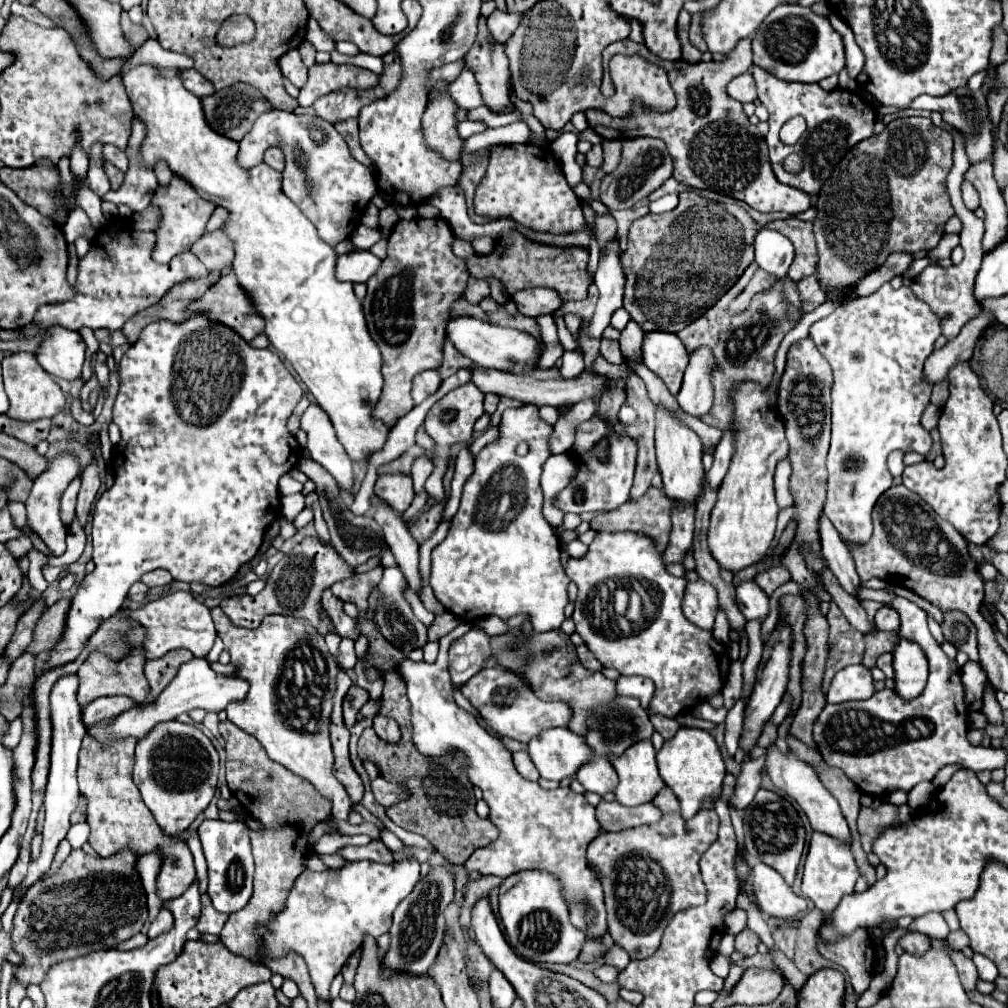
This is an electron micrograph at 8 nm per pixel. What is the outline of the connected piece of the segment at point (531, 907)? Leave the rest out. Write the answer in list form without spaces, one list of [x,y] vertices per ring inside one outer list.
[[[519,871],[501,883],[499,917],[517,955],[531,963],[571,963],[583,949],[585,933],[569,919],[561,881],[547,871]]]

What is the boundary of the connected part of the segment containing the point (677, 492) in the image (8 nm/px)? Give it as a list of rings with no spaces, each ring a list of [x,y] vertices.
[[[663,405],[655,407],[655,423],[657,423],[655,425],[655,449],[657,449],[659,473],[663,477],[663,489],[669,499],[693,503],[697,495],[701,493],[703,479],[705,479],[705,471],[701,463],[703,443],[693,429],[689,429],[671,409]]]

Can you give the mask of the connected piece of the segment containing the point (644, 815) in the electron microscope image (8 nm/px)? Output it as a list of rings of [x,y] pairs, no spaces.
[[[603,801],[597,805],[597,821],[605,831],[623,831],[647,823],[659,823],[661,809],[645,803],[639,807],[625,807],[617,801]]]

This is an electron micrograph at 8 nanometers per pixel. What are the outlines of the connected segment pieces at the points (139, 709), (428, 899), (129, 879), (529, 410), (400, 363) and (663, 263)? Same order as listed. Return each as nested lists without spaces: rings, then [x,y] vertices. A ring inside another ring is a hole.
[[[191,659],[191,661],[187,661],[187,663],[183,663],[179,667],[179,673],[161,691],[161,695],[157,697],[157,701],[153,701],[153,703],[135,703],[131,709],[119,713],[109,723],[97,723],[97,725],[89,727],[87,733],[107,749],[111,743],[115,743],[119,739],[127,739],[127,737],[143,739],[157,723],[177,719],[181,713],[197,709],[197,707],[213,711],[213,713],[219,713],[219,711],[223,711],[227,707],[229,701],[237,701],[237,699],[241,701],[241,699],[245,699],[245,693],[247,693],[247,681],[233,679],[233,677],[227,679],[223,675],[217,675],[209,667],[209,663],[205,659]]]
[[[445,867],[431,869],[427,877],[423,877],[415,889],[401,901],[401,905],[393,913],[391,945],[385,955],[385,971],[405,971],[413,975],[425,975],[429,967],[435,963],[439,953],[443,933],[445,933],[445,919],[443,911],[453,901],[453,877],[447,873]]]
[[[81,849],[71,851],[71,855],[65,859],[57,875],[29,887],[25,899],[21,901],[15,913],[13,919],[15,927],[11,933],[11,941],[13,941],[13,949],[25,959],[15,975],[23,985],[41,983],[49,965],[91,953],[93,949],[105,949],[119,941],[125,941],[141,931],[145,919],[147,919],[145,893],[139,875],[135,873],[133,853],[117,853],[117,857],[103,859],[103,857],[87,855]]]
[[[521,405],[509,407],[503,411],[499,423],[499,437],[485,445],[481,453],[475,457],[475,471],[467,479],[461,495],[461,505],[457,515],[451,519],[451,527],[447,537],[433,549],[433,565],[431,565],[431,587],[435,597],[443,603],[447,611],[457,615],[461,621],[477,623],[485,615],[497,615],[501,619],[509,619],[515,615],[531,615],[533,629],[537,633],[559,629],[565,619],[565,605],[569,577],[565,575],[559,553],[561,541],[553,527],[543,517],[543,493],[539,485],[541,469],[547,457],[551,455],[549,437],[553,433],[553,425],[541,419],[537,405]],[[527,443],[527,455],[517,455],[517,445]]]
[[[415,217],[411,221],[401,219],[389,235],[387,257],[383,259],[381,269],[367,281],[367,297],[363,301],[363,309],[369,333],[373,335],[373,339],[381,349],[383,373],[385,373],[385,389],[373,415],[381,417],[391,427],[415,405],[409,395],[413,377],[427,369],[439,369],[443,361],[445,329],[451,317],[451,307],[457,299],[463,297],[467,289],[469,271],[465,261],[459,261],[459,257],[453,255],[451,249],[453,239],[455,235],[449,229],[449,223],[445,223],[443,219],[421,219],[421,217]]]
[[[679,193],[679,205],[663,215],[647,213],[629,227],[629,247],[621,253],[619,261],[625,271],[625,305],[633,305],[633,319],[643,331],[661,331],[663,323],[697,321],[705,309],[711,309],[711,289],[729,289],[737,277],[753,261],[753,249],[743,249],[753,243],[755,221],[739,205],[723,205],[709,201],[699,193]]]

